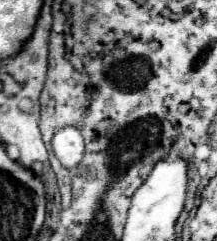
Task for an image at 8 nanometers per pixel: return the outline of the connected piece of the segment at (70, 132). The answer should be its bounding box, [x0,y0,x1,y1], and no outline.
[51,127,85,167]

